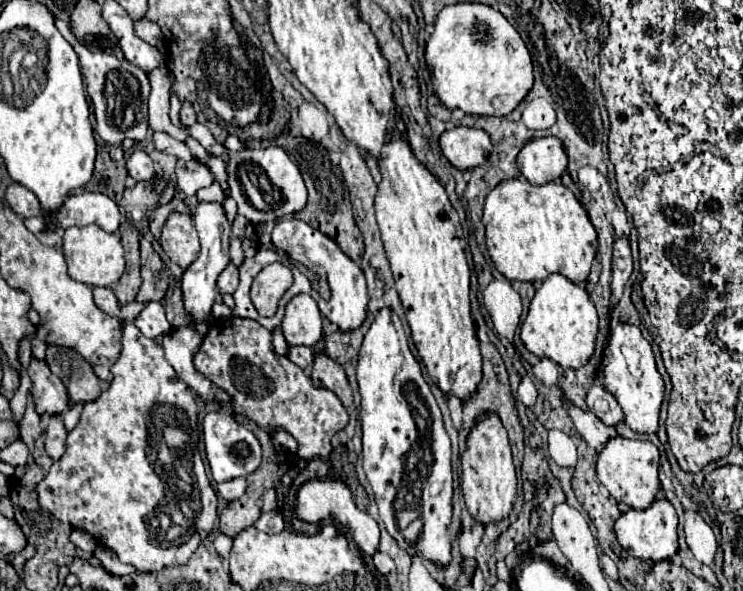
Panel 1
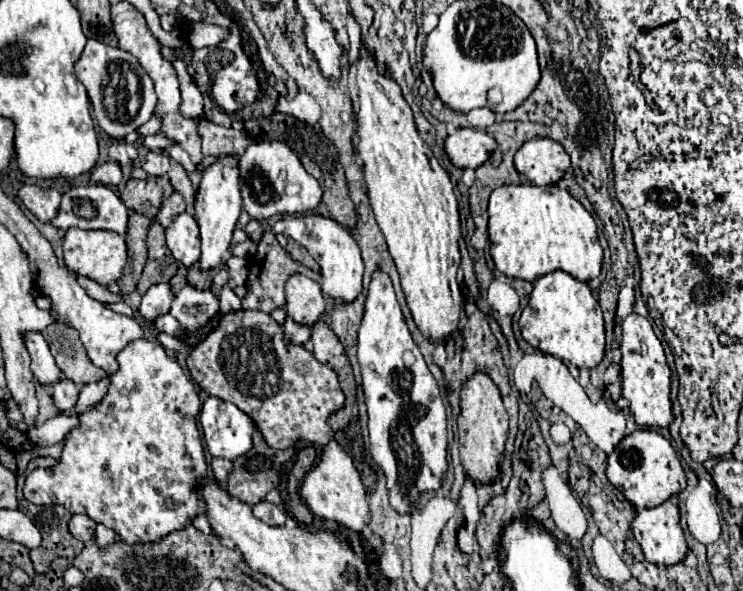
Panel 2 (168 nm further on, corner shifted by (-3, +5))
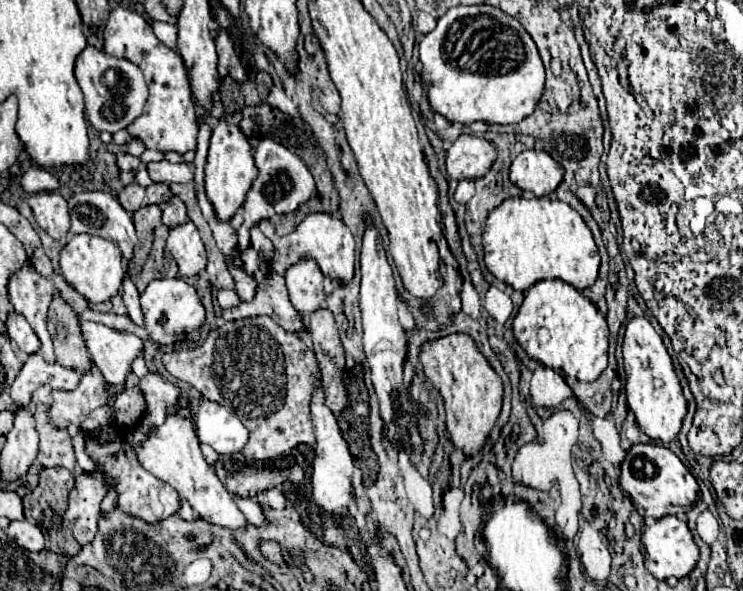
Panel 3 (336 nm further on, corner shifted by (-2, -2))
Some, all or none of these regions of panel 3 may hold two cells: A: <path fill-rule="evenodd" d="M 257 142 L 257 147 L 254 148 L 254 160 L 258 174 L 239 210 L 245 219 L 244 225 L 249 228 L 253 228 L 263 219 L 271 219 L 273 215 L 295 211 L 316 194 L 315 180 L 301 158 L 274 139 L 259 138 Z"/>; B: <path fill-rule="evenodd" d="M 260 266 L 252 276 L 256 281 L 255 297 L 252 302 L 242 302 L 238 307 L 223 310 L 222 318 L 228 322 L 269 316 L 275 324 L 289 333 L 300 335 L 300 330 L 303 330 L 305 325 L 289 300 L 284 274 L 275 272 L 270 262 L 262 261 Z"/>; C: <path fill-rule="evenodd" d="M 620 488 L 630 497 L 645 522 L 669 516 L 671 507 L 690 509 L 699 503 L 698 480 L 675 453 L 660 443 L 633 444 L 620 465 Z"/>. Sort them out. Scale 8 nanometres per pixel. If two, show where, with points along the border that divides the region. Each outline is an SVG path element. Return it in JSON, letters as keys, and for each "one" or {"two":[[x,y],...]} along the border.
{"A":"one","B":"one","C":"one"}

